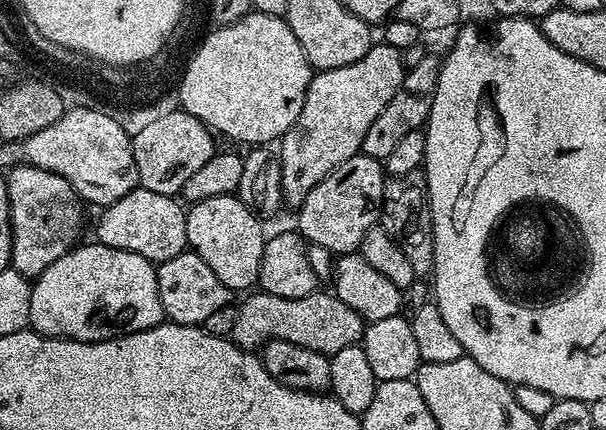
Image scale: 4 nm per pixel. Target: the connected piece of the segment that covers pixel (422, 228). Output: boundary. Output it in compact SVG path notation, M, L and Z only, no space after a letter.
M418 170L402 176L389 176L385 181L385 193L381 203L381 219L379 221L395 238L399 250L411 261L411 270L415 270L418 278L428 277L433 271L433 219L429 205L429 191L424 171Z

